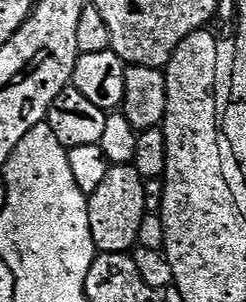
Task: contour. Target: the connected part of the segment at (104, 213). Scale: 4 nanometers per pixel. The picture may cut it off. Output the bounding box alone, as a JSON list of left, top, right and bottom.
[89,164,148,253]

